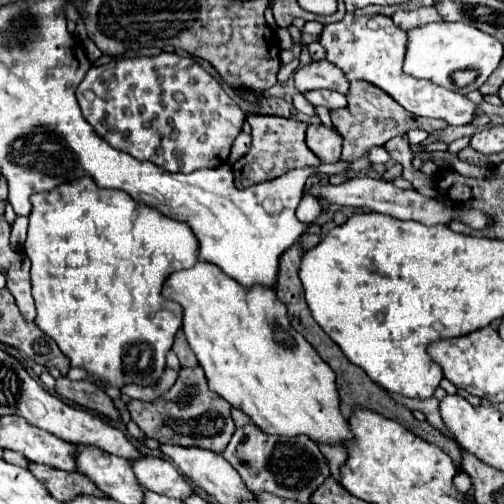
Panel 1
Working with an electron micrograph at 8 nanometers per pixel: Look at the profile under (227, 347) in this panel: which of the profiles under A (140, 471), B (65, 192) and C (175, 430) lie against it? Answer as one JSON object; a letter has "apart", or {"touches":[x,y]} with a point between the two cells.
{"A":"apart","B":{"touches":[172,300]},"C":{"touches":[214,390]}}

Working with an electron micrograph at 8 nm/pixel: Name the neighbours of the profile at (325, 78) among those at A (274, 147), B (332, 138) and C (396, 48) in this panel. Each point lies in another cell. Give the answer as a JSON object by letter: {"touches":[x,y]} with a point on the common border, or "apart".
{"A":"apart","B":"apart","C":{"touches":[338,67]}}

